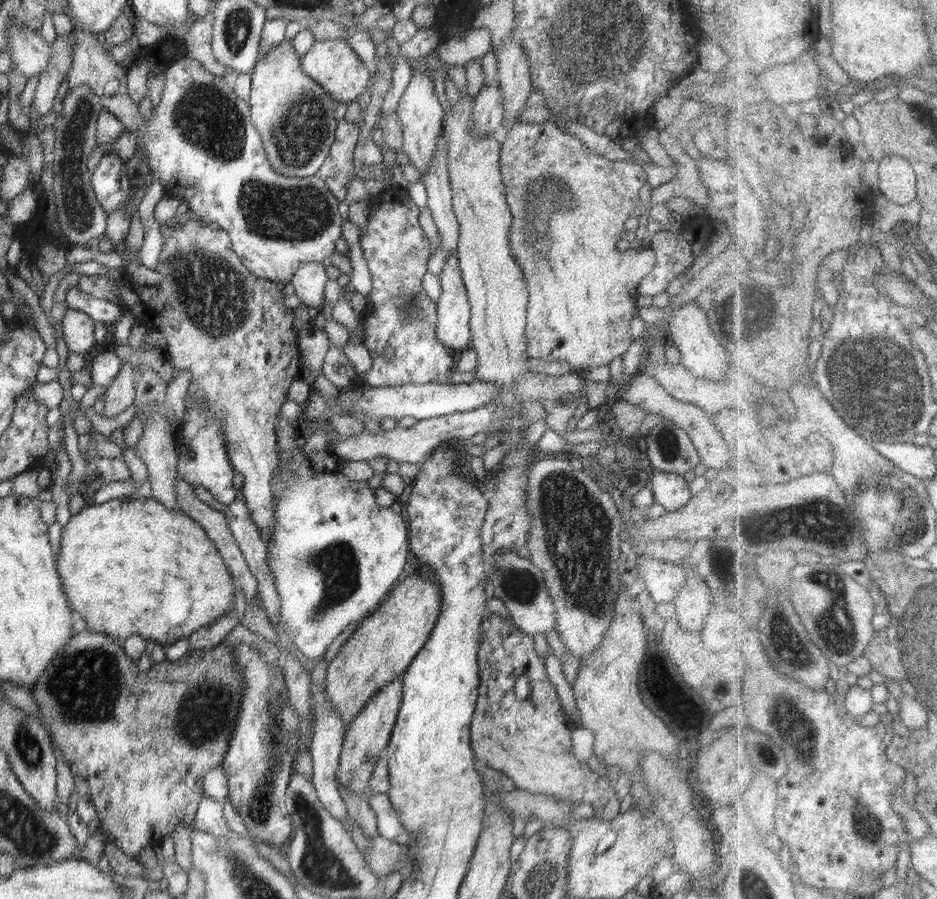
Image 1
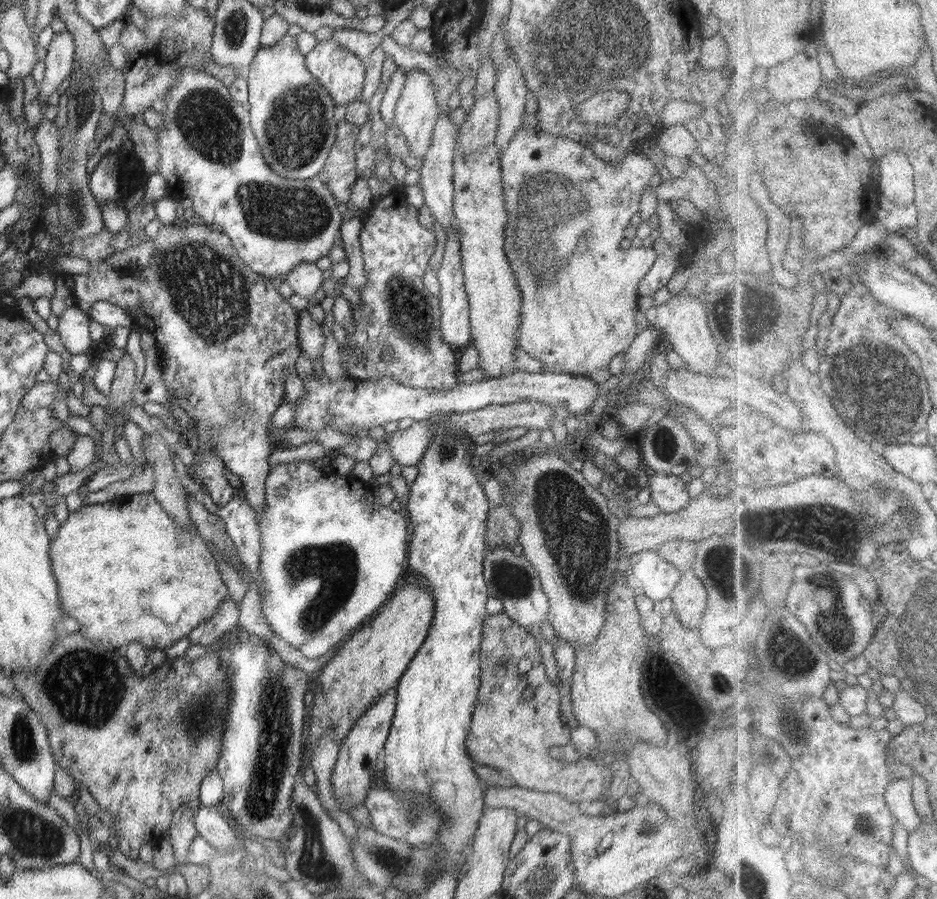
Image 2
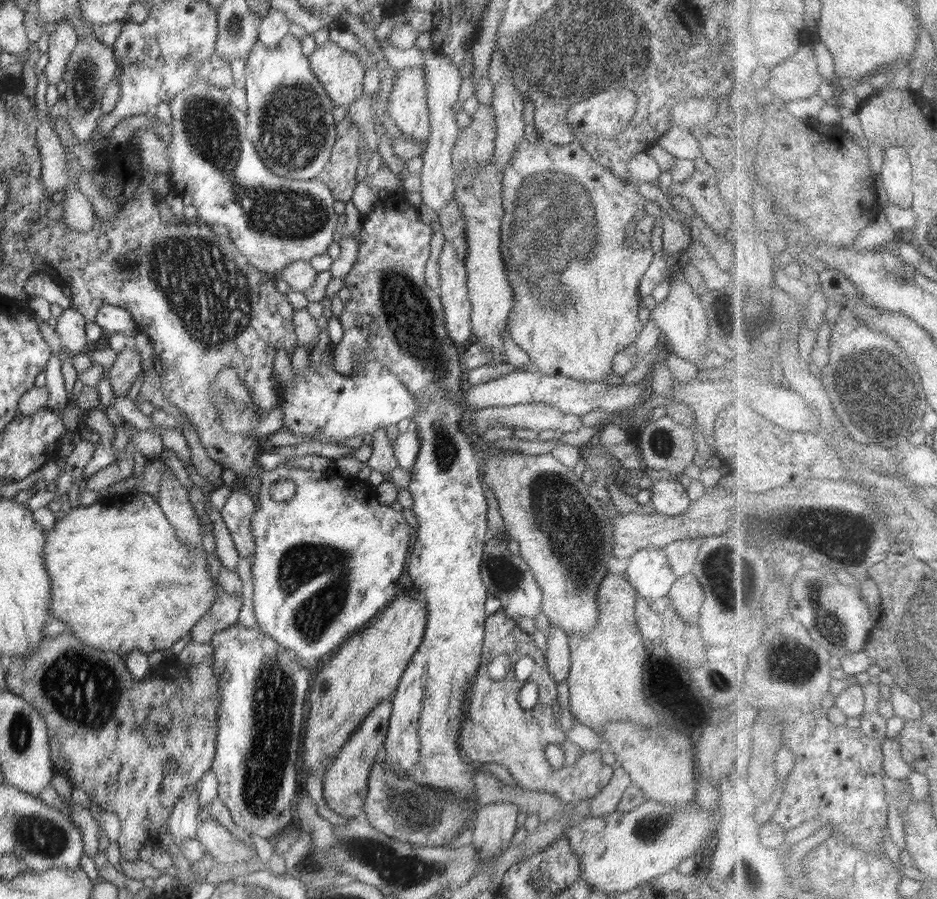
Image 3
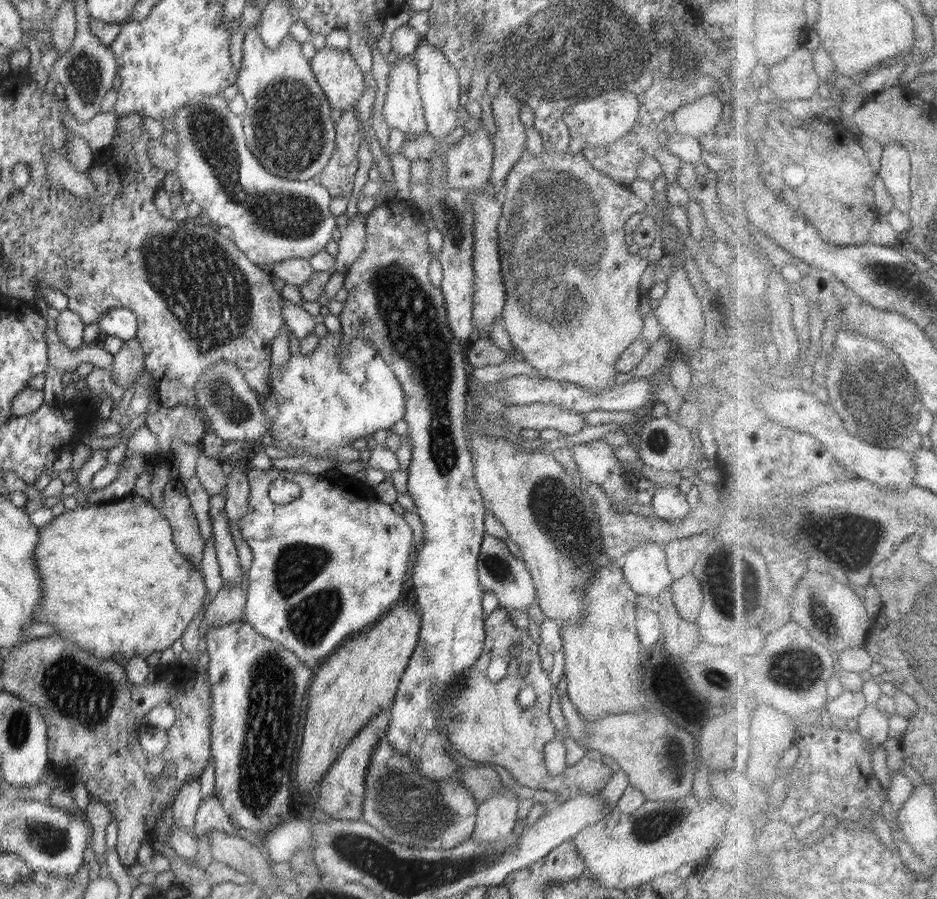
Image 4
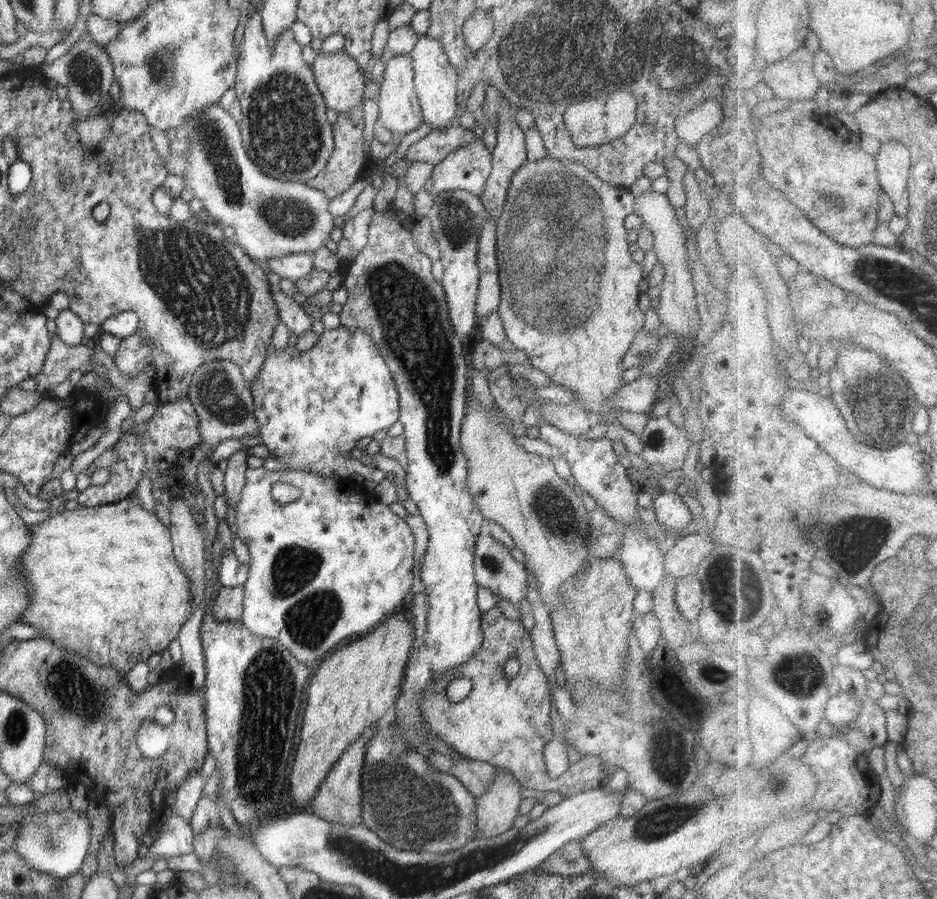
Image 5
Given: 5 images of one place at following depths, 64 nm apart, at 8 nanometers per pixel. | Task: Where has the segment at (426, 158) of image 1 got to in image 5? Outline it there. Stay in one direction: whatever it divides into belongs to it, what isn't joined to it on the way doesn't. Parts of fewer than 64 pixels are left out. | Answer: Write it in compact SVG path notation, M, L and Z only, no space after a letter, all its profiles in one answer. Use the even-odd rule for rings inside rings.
M388 54L386 56L383 81L380 83L380 92L376 99L379 107L379 120L383 122L386 129L400 136L414 132L422 122L425 122L421 104L414 88L414 69L412 69L411 62L412 59L409 54Z

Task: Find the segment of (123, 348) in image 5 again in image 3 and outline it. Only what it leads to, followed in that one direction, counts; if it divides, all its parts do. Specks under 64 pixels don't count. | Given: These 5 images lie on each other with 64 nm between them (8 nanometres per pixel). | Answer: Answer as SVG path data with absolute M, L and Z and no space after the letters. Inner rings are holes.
M133 342L117 354L115 364L109 370L109 380L116 397L126 397L134 381L142 372L140 354Z

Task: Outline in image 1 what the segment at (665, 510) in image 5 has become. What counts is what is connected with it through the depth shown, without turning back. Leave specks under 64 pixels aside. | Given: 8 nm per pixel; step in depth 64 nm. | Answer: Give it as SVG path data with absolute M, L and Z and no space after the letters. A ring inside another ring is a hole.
M676 472L650 473L648 484L651 485L654 502L661 504L667 512L680 510L694 496L686 478Z

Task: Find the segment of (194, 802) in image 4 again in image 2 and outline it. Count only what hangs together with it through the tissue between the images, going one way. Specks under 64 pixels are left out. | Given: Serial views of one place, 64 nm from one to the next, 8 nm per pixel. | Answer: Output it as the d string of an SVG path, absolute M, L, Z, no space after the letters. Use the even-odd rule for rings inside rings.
M180 807L175 813L169 832L166 834L170 837L170 843L174 848L177 865L188 863L187 855L193 844L193 839L197 836L194 823L196 810L196 808Z

